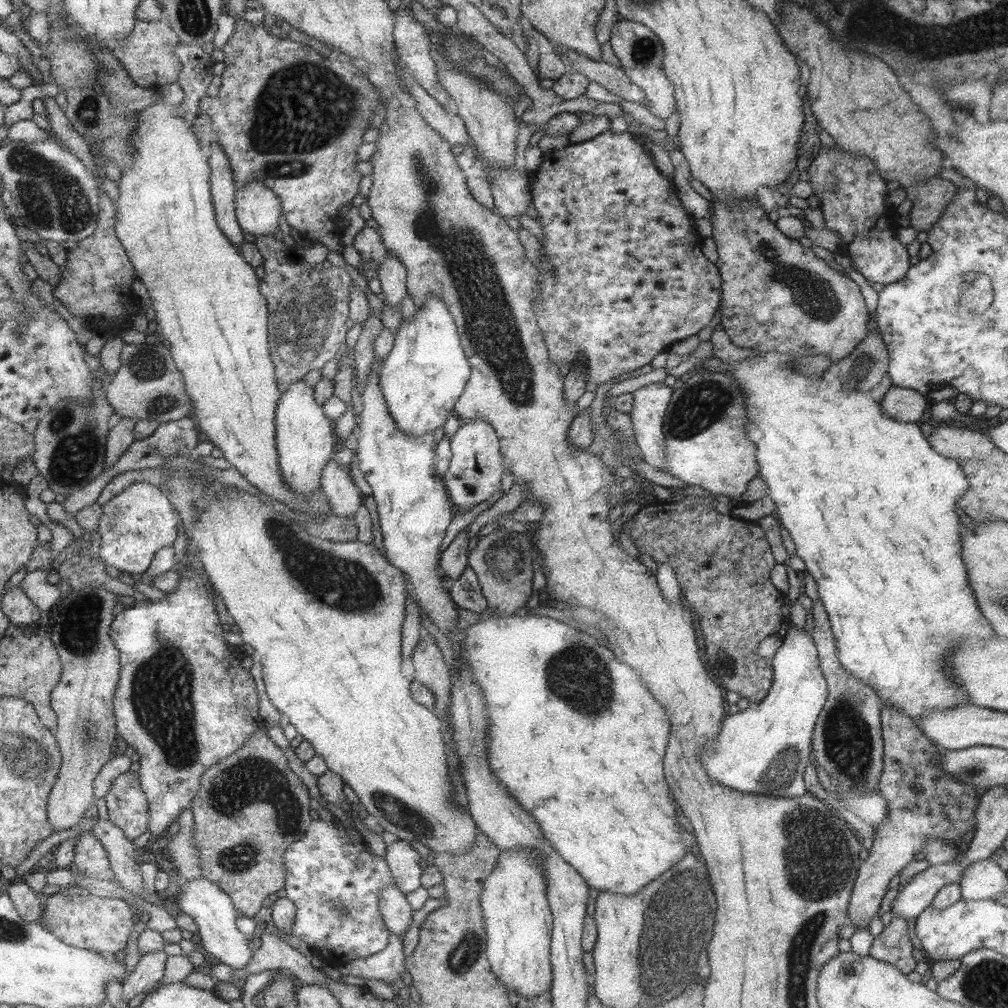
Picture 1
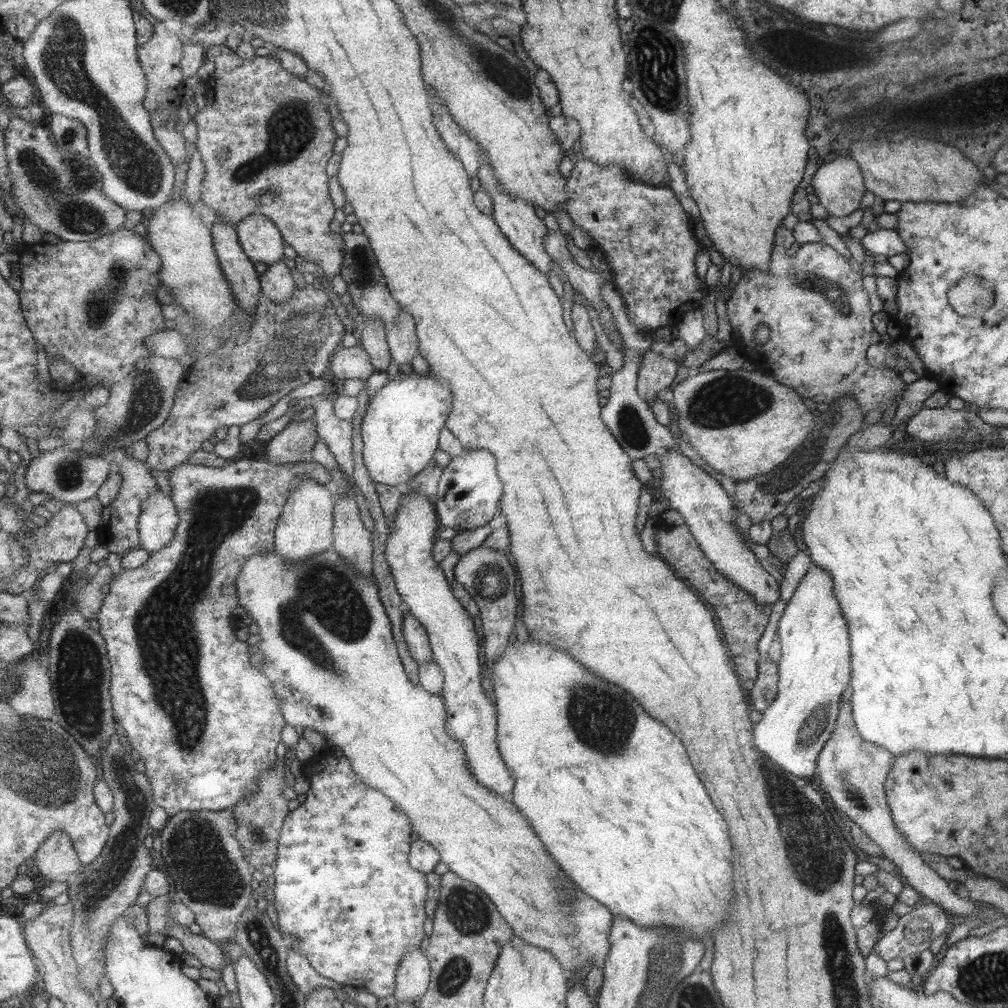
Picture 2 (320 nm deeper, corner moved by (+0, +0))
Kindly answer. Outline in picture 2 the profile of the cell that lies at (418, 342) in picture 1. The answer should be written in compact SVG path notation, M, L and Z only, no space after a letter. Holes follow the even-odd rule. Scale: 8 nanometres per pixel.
M398 374L378 390L360 422L362 460L372 482L402 487L428 465L438 449L439 429L448 418L452 393L435 375Z

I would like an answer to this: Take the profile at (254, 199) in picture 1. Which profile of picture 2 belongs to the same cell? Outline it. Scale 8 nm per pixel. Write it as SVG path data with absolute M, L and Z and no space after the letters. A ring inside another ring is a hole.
M250 214L235 225L240 237L241 246L252 262L263 262L267 267L273 262L283 260L283 241L278 227L263 214Z

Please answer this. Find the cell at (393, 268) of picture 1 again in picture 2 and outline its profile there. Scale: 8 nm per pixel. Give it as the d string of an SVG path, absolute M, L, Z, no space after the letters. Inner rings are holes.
M401 310L393 326L385 330L391 360L398 367L409 364L413 356L418 354L418 339L414 331L413 319Z

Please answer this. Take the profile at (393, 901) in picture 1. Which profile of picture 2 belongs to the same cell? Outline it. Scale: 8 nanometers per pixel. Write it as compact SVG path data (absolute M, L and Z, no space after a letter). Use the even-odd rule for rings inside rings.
M420 947L408 950L396 969L395 1000L413 1002L419 999L428 987L430 966Z

